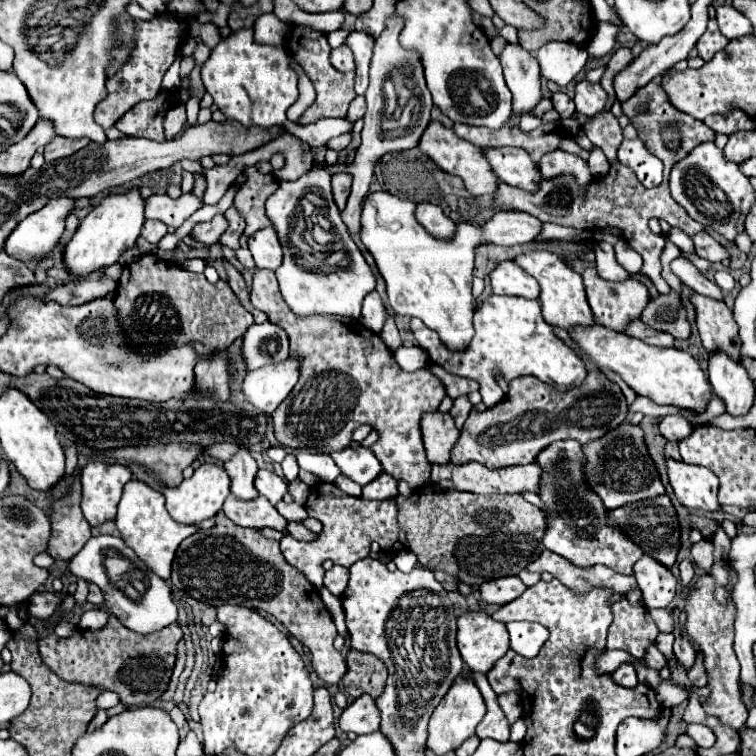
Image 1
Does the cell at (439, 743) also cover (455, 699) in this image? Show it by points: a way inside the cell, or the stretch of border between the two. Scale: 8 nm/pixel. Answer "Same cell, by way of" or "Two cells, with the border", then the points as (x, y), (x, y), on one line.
Same cell, by way of (454, 720)

